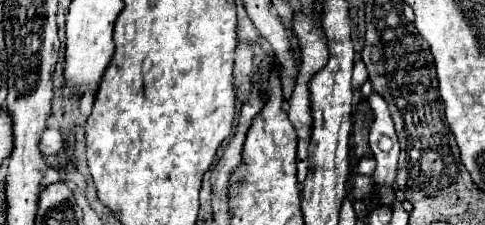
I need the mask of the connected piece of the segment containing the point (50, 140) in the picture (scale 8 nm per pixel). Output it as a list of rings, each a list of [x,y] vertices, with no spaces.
[[[44,130],[42,134],[42,142],[40,142],[40,150],[44,154],[58,154],[62,150],[64,142],[62,142],[62,134],[58,130]]]

